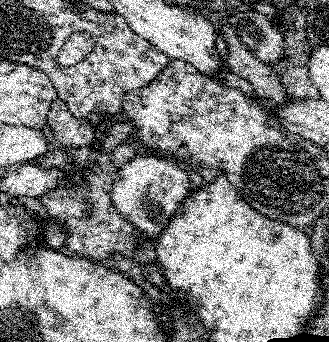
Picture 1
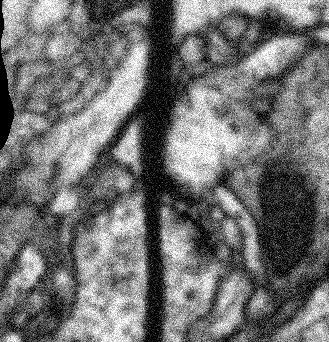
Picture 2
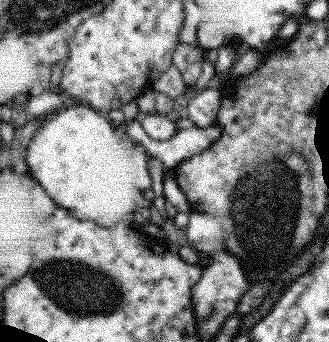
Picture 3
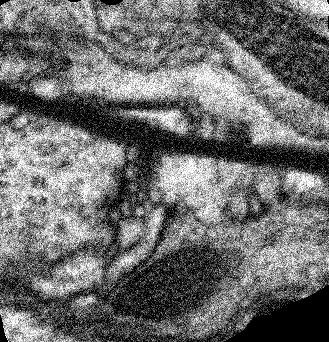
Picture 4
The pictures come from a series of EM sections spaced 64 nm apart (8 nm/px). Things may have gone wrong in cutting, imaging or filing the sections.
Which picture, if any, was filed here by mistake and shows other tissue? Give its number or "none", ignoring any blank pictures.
1

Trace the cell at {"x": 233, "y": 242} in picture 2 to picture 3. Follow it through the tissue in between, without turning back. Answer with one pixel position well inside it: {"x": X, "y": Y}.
{"x": 203, "y": 232}

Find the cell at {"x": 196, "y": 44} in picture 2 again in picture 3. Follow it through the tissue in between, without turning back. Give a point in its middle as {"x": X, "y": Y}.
{"x": 173, "y": 84}

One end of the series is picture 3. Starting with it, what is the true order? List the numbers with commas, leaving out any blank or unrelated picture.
3, 4, 2

